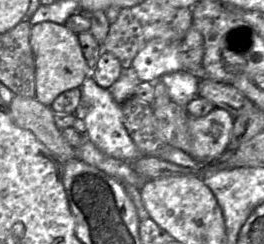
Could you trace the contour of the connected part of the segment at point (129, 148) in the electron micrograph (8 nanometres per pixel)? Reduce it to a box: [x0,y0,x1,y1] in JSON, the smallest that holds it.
[80,76,142,164]

